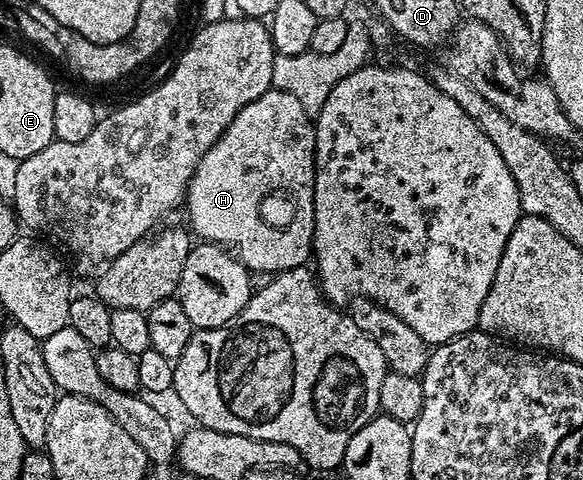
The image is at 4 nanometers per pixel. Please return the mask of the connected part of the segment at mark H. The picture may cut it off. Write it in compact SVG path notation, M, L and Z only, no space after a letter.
M274 87L267 89L265 95L253 99L253 103L241 107L241 111L237 111L233 123L229 123L229 127L219 136L217 143L213 143L213 147L209 147L209 151L205 151L205 155L197 163L191 176L191 182L187 184L185 209L186 205L187 213L191 216L190 232L204 242L222 245L251 273L271 272L277 274L281 271L289 271L293 267L307 265L312 260L315 244L315 127L312 114L307 113L305 107L301 107L300 101L294 95L289 95L289 91L281 91Z

